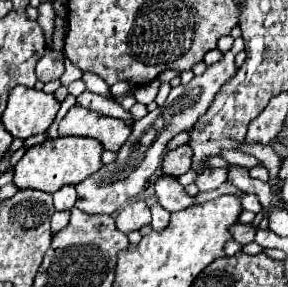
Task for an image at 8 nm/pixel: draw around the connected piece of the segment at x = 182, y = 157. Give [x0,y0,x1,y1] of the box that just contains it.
[162,144,190,176]

